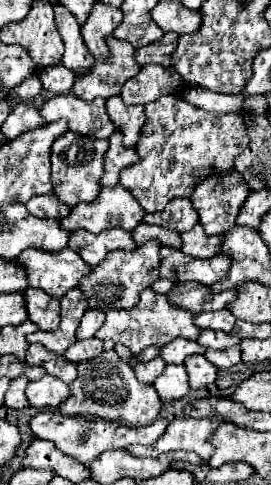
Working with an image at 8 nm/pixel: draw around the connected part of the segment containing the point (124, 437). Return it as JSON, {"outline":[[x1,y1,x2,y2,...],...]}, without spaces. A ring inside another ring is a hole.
{"outline":[[39,412,37,416,31,418,31,430,37,438,43,440,51,440,55,442,55,446,69,454,75,456,79,462,89,464,93,458,101,456,101,452,111,450,111,448,131,448,131,446,151,446,155,444,161,434,165,432,165,428,169,426,167,418,157,418,153,424,149,426,139,426,139,428,131,428,131,426,115,426,113,422,105,422,105,420,95,420,95,418,83,418,83,416,63,416,59,412]]}

